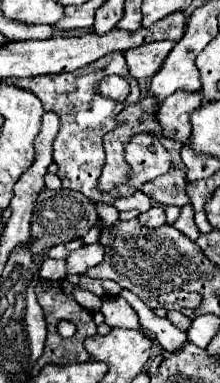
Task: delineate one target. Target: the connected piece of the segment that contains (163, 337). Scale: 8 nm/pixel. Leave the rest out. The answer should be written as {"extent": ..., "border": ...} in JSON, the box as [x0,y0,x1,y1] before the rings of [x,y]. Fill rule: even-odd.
{"extent":[119,289,187,351],"border":[[[121,289],[119,295],[133,307],[133,311],[137,313],[139,317],[139,323],[141,327],[155,335],[155,339],[159,341],[159,345],[165,349],[165,351],[177,351],[183,347],[183,343],[187,341],[187,333],[177,329],[167,318],[160,318],[137,297],[133,295],[131,291],[127,289]]]}

